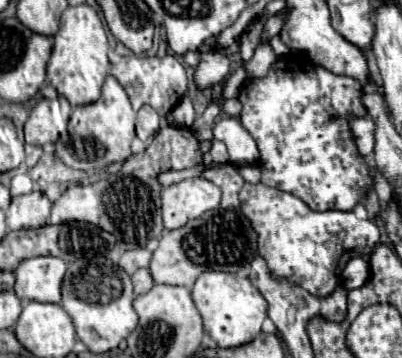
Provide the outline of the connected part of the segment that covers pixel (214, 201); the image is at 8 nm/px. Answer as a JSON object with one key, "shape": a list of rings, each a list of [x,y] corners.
{"shape":[[[204,178],[182,180],[162,192],[162,216],[168,230],[180,228],[190,220],[220,204],[220,188]]]}

